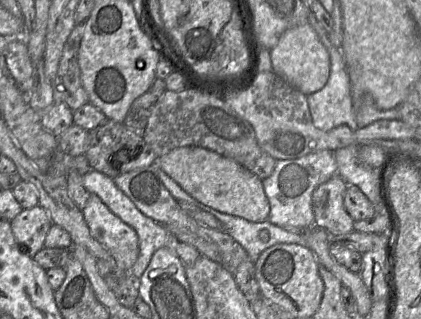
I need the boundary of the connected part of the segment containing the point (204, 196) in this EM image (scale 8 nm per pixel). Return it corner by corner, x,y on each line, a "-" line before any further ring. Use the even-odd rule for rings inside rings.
183,146
158,157
157,165
190,196
217,211
250,222
268,219
270,205
262,180
230,158
203,147

